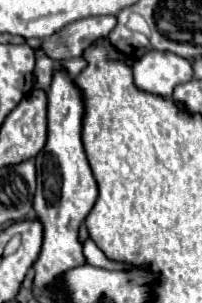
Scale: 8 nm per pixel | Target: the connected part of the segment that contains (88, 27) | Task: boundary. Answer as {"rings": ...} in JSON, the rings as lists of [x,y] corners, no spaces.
{"rings":[[[115,16],[83,18],[71,22],[69,26],[63,26],[61,30],[57,30],[57,34],[45,38],[41,48],[55,64],[61,64],[63,60],[81,56],[81,52],[95,40],[107,38],[115,24],[117,24]]]}

